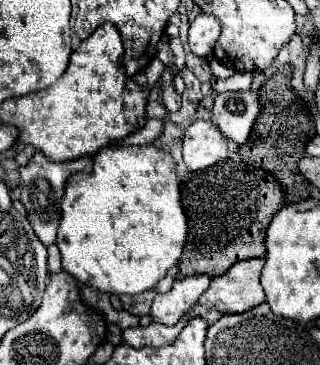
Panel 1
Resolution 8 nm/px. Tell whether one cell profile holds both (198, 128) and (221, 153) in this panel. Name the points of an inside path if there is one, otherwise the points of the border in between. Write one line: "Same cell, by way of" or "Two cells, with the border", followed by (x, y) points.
Same cell, by way of (205, 143)

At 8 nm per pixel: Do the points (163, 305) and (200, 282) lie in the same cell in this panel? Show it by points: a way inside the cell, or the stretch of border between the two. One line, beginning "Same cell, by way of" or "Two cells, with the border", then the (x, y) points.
Same cell, by way of (180, 290)

